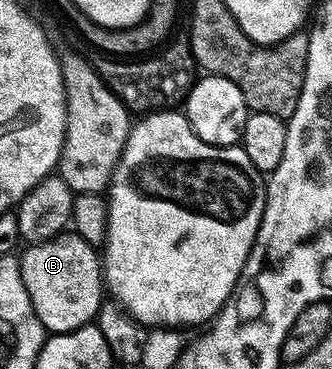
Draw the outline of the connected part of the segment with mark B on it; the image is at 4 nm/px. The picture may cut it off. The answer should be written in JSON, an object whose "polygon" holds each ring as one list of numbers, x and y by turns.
{"polygon":[[65,231,49,241,37,241,27,246,24,254,19,254,20,274,26,287,26,295,30,295,30,303,49,334,74,331,78,327,95,322,96,312,100,310,106,286,102,276,102,257,97,246,86,243,74,231]]}

